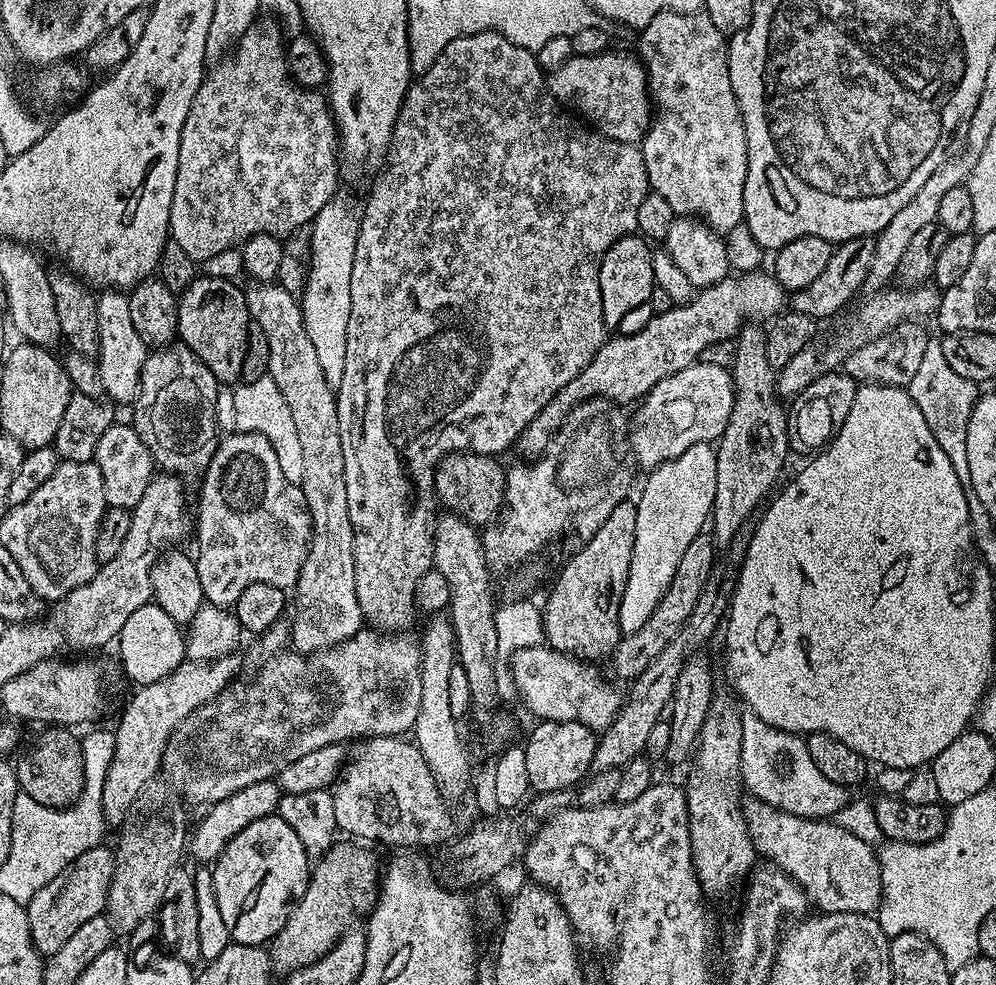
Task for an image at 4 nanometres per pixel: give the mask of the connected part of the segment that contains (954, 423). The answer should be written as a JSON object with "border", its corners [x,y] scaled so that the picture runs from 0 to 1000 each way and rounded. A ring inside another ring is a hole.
{"border":[[[940,341],[933,342],[930,356],[926,361],[925,371],[910,396],[915,400],[919,410],[926,417],[930,430],[939,442],[939,448],[946,454],[946,459],[958,473],[963,489],[969,495],[974,493],[974,477],[970,460],[970,432],[973,431],[974,420],[984,403],[983,393],[976,386],[965,384],[951,371],[947,363],[945,344]]]}

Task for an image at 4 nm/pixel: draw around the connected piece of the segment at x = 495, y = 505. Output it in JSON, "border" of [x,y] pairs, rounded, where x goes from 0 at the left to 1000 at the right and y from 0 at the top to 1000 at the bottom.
{"border":[[[475,459],[447,463],[437,472],[438,480],[434,483],[446,516],[475,534],[492,531],[508,508],[508,475],[502,469],[497,463],[477,463]]]}

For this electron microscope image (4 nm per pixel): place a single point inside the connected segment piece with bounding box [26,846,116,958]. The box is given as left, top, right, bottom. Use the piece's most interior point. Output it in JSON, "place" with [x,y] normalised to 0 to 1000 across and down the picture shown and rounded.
{"place":[81,906]}

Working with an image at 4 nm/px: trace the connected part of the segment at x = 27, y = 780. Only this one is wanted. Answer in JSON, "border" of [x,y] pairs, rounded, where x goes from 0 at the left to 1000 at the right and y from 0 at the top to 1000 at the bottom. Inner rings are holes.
{"border":[[[48,737],[41,743],[44,744],[28,760],[25,758],[19,764],[20,773],[15,773],[20,803],[47,820],[69,820],[80,809],[86,795],[83,782],[84,755],[68,737]]]}

